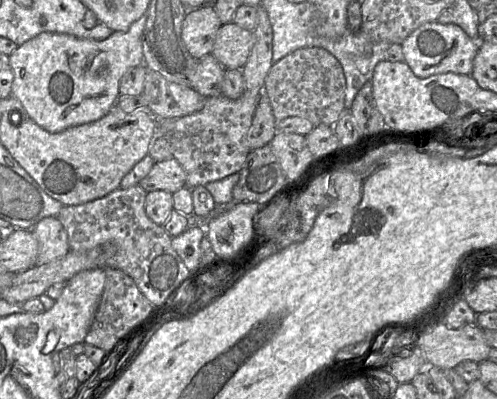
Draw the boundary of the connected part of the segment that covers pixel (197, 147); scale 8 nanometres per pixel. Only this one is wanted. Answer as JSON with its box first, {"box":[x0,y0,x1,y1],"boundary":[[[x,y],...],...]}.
{"box":[162,6,272,189],"boundary":[[[257,6],[257,24],[253,34],[254,44],[242,68],[244,91],[238,99],[228,99],[222,94],[205,98],[202,109],[195,113],[179,118],[162,119],[172,158],[183,167],[186,186],[191,189],[239,173],[250,152],[248,131],[258,100],[264,94],[265,78],[272,66],[272,29],[262,6]]]}

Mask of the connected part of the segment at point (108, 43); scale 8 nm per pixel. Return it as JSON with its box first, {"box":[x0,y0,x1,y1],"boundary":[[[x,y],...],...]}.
{"box":[8,13,146,133],"boundary":[[[146,13],[126,31],[113,31],[104,40],[77,38],[70,34],[42,32],[24,42],[8,56],[14,73],[11,96],[17,98],[28,116],[41,128],[58,133],[67,128],[87,124],[105,116],[119,97],[121,77],[132,67],[144,65],[142,34]]]}

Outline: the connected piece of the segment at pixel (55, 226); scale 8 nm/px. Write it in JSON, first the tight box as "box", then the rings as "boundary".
{"box":[32,217,69,266],"boundary":[[[46,217],[32,229],[38,241],[36,266],[64,257],[69,251],[68,235],[57,217]]]}

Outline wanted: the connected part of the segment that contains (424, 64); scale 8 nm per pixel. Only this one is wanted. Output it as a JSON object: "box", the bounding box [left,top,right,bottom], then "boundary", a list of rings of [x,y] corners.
{"box":[402,21,480,78],"boundary":[[[438,21],[428,22],[415,29],[402,43],[404,62],[418,78],[442,73],[471,75],[473,60],[480,47],[480,40],[471,39],[460,26]]]}

